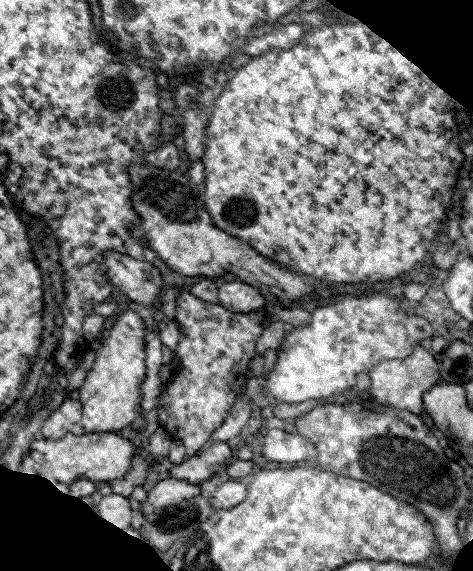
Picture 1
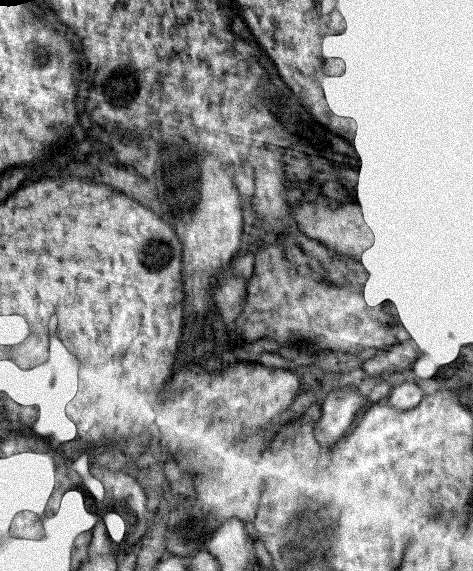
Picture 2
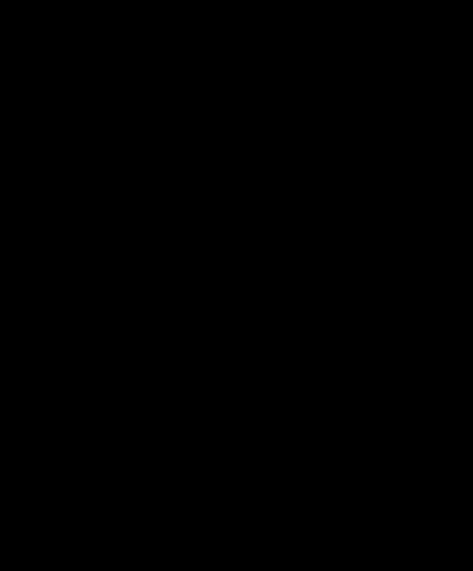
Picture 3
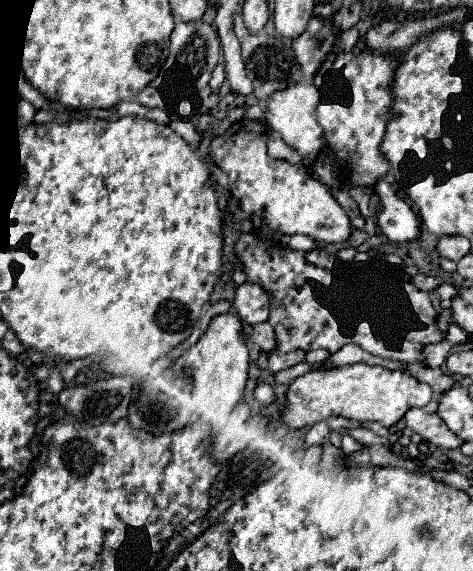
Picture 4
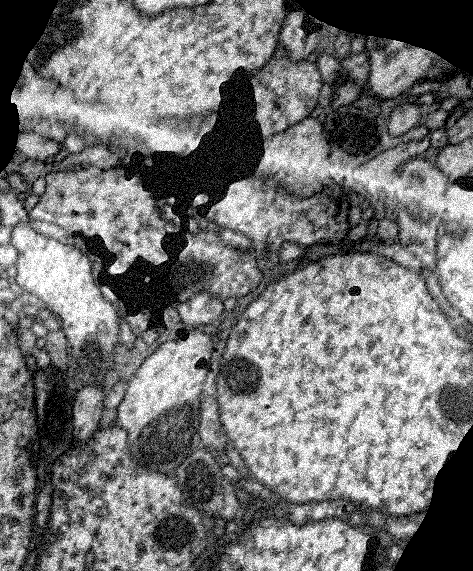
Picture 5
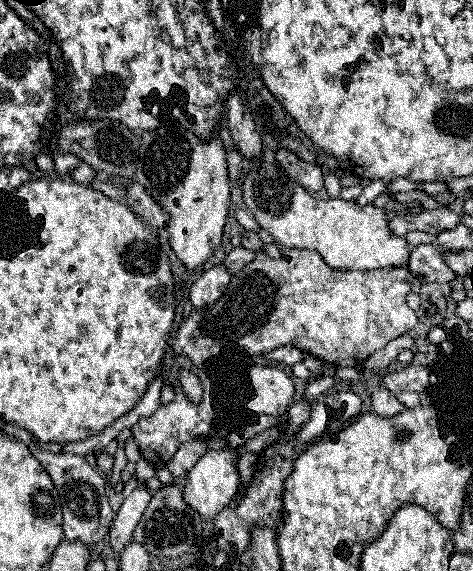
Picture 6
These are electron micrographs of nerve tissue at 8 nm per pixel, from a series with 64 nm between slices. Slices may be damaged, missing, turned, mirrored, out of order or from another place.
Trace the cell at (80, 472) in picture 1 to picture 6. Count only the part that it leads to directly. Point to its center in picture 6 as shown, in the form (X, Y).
(462, 238)

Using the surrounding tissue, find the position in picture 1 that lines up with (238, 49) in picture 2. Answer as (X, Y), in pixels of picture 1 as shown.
(19, 171)

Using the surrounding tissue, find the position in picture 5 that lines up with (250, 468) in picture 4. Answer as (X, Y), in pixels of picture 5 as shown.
(57, 408)

